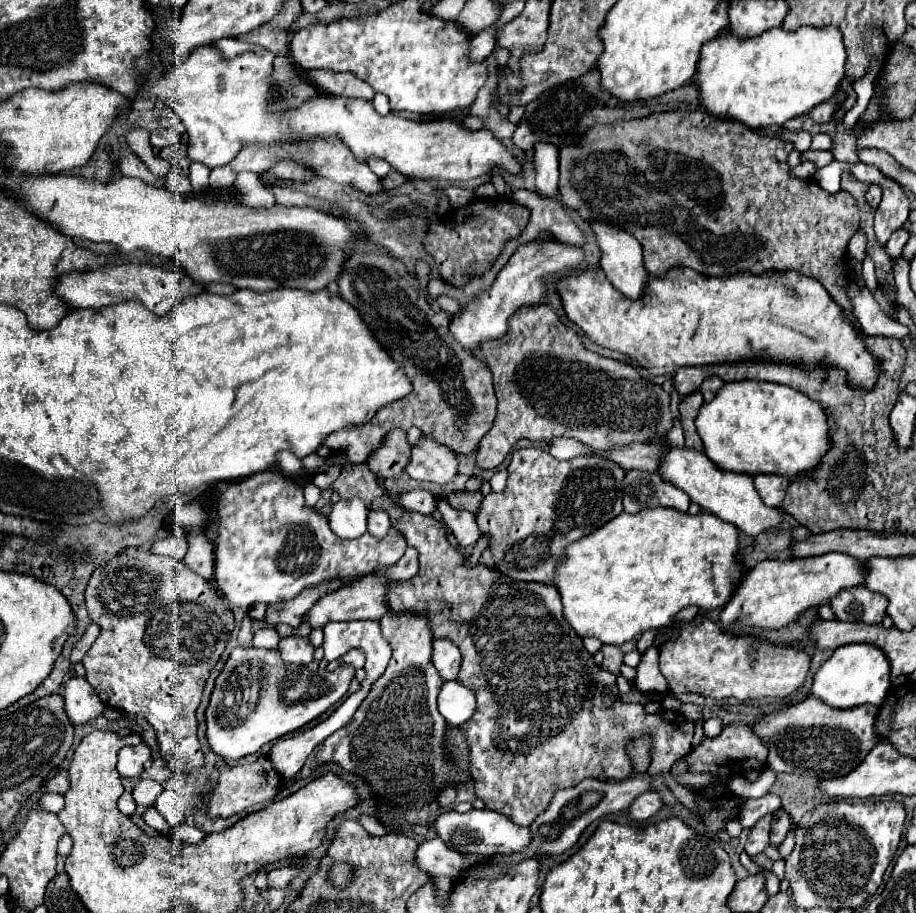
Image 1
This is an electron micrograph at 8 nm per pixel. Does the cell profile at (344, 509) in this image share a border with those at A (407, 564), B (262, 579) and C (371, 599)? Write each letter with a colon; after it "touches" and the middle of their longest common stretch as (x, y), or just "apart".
A: apart
B: touches (339, 536)
C: apart

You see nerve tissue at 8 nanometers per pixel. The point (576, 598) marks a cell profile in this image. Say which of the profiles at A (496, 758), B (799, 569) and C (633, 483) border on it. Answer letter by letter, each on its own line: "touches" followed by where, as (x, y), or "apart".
A: touches (564, 613)
B: touches (736, 587)
C: touches (653, 508)

